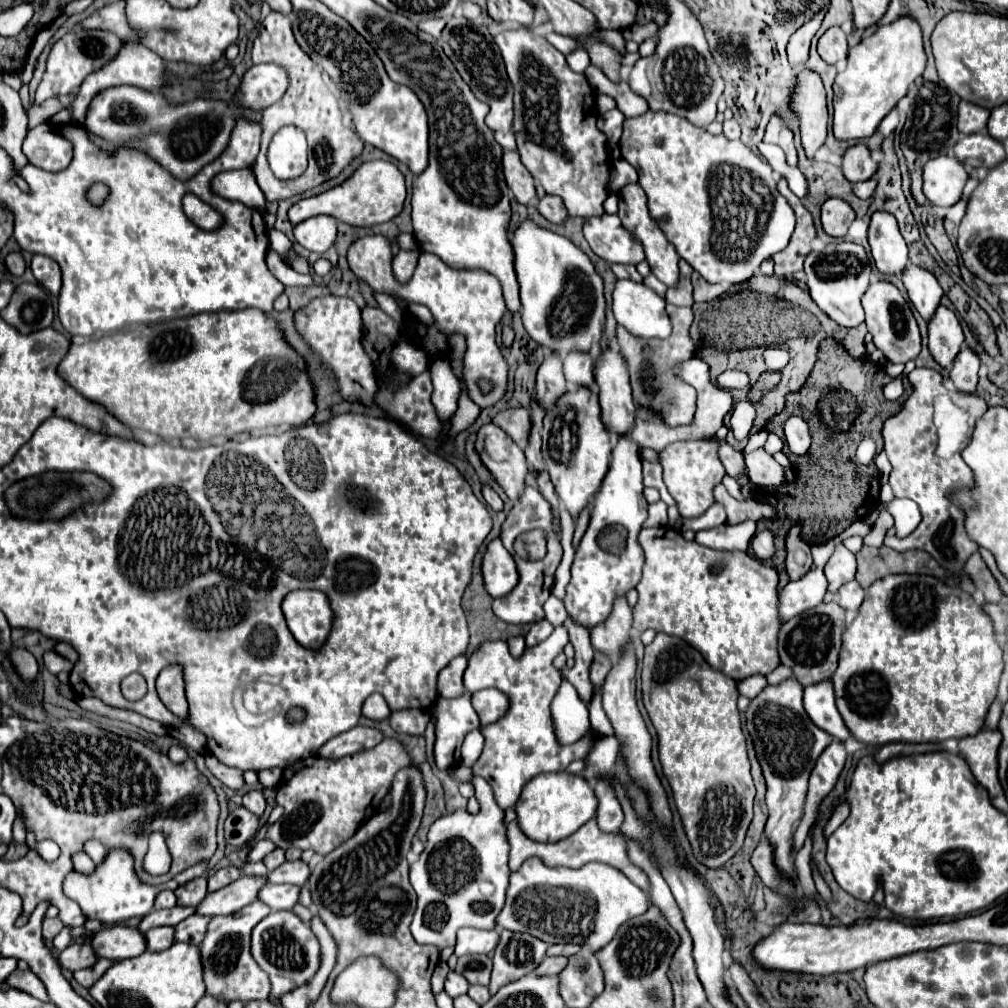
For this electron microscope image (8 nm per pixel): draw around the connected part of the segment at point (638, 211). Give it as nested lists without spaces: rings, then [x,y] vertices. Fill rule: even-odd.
[[[639,183],[635,185],[625,185],[619,193],[619,219],[623,223],[623,227],[631,233],[631,237],[643,245],[645,249],[645,259],[651,267],[651,273],[663,281],[667,287],[675,287],[675,283],[679,283],[679,255],[675,253],[673,245],[665,239],[665,235],[661,233],[661,229],[657,227],[657,223],[649,217],[649,211],[647,211],[647,197],[645,197],[645,191],[639,187]]]

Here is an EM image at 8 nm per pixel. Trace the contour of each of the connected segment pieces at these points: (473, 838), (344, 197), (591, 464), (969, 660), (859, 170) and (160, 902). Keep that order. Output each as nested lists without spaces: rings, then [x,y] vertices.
[[[475,777],[475,797],[481,805],[477,815],[467,813],[465,809],[455,809],[453,813],[443,815],[435,821],[427,833],[425,849],[417,863],[411,865],[411,885],[417,893],[417,911],[411,923],[411,933],[417,943],[435,945],[439,949],[455,947],[455,933],[461,927],[477,927],[477,929],[493,929],[495,917],[503,909],[505,889],[509,885],[509,867],[507,867],[507,829],[503,821],[503,809],[495,803],[491,787]]]
[[[367,161],[363,163],[345,183],[307,199],[299,199],[289,209],[291,225],[297,225],[315,215],[333,215],[343,223],[359,223],[359,227],[371,227],[377,223],[385,223],[399,215],[405,201],[405,177],[401,171],[387,161]]]
[[[579,387],[569,391],[557,401],[543,419],[543,459],[547,463],[547,473],[555,485],[555,493],[563,499],[573,521],[589,505],[591,497],[599,491],[601,481],[609,469],[611,459],[611,437],[601,421],[601,409],[595,389]]]
[[[887,575],[879,581],[875,581],[867,593],[865,599],[861,603],[859,615],[855,617],[855,621],[845,629],[843,633],[843,645],[841,645],[841,653],[839,653],[839,667],[833,673],[833,688],[835,697],[837,697],[837,709],[845,721],[845,725],[849,727],[851,735],[867,745],[885,745],[885,743],[893,743],[893,741],[905,741],[905,743],[939,743],[945,739],[963,739],[969,735],[975,735],[981,731],[987,711],[997,695],[997,687],[999,687],[999,679],[1003,673],[1003,651],[995,639],[995,631],[993,631],[993,621],[991,617],[983,611],[981,605],[977,605],[973,601],[973,597],[969,593],[965,593],[959,587],[949,587],[945,585],[941,579],[931,577],[931,575]]]
[[[855,145],[845,153],[841,169],[851,183],[857,183],[871,179],[877,173],[877,163],[871,159],[871,153],[865,145]]]
[[[161,891],[155,899],[155,909],[167,909],[167,907],[175,907],[177,899],[173,891]]]

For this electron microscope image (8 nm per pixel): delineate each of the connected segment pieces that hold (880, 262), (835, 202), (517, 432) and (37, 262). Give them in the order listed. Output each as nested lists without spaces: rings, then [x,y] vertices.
[[[877,211],[869,225],[869,245],[875,265],[885,275],[901,275],[909,265],[907,243],[899,233],[895,217]]]
[[[827,199],[821,207],[821,225],[823,231],[831,237],[845,237],[853,219],[855,213],[843,199]]]
[[[505,409],[493,417],[493,423],[525,449],[531,431],[531,413],[527,409]]]
[[[33,255],[31,265],[33,265],[31,269],[33,269],[35,279],[51,295],[59,295],[59,289],[61,289],[61,269],[59,269],[59,265],[51,257],[45,257],[45,255]]]

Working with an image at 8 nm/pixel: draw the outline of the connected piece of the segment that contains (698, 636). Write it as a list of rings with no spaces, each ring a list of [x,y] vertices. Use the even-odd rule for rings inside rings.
[[[647,531],[639,533],[639,543],[645,551],[643,577],[637,585],[639,603],[633,609],[633,629],[655,629],[669,635],[679,635],[693,645],[705,661],[725,673],[727,677],[741,681],[751,675],[769,675],[781,665],[777,653],[777,637],[783,621],[779,619],[779,573],[775,567],[761,563],[747,551],[717,551],[695,541],[683,539],[679,531]]]

